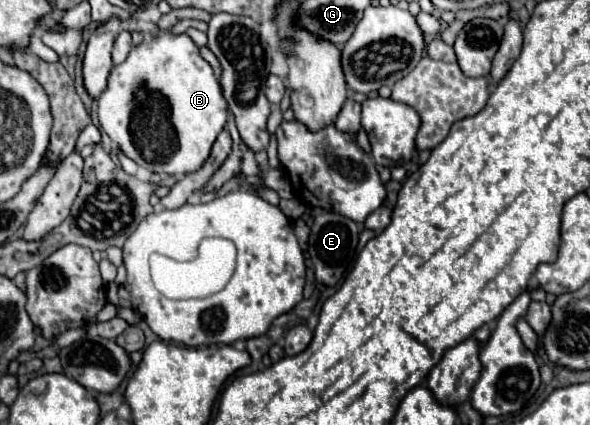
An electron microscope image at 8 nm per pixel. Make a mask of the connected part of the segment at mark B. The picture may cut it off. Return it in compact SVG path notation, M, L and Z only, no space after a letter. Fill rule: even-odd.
M162 32L156 38L132 48L130 56L112 68L106 90L98 96L98 120L102 130L118 142L120 150L136 164L166 174L188 174L202 168L210 148L224 128L228 104L210 64L200 56L198 46L188 34Z

